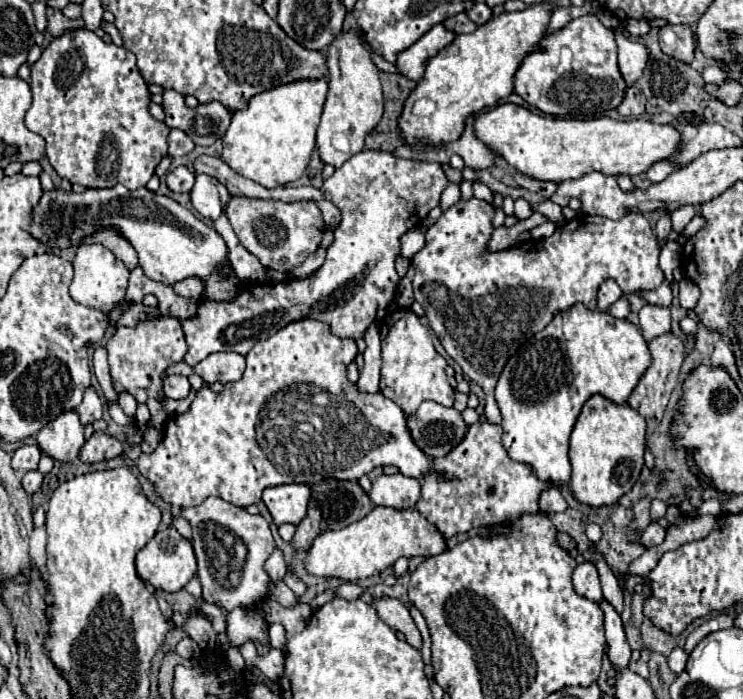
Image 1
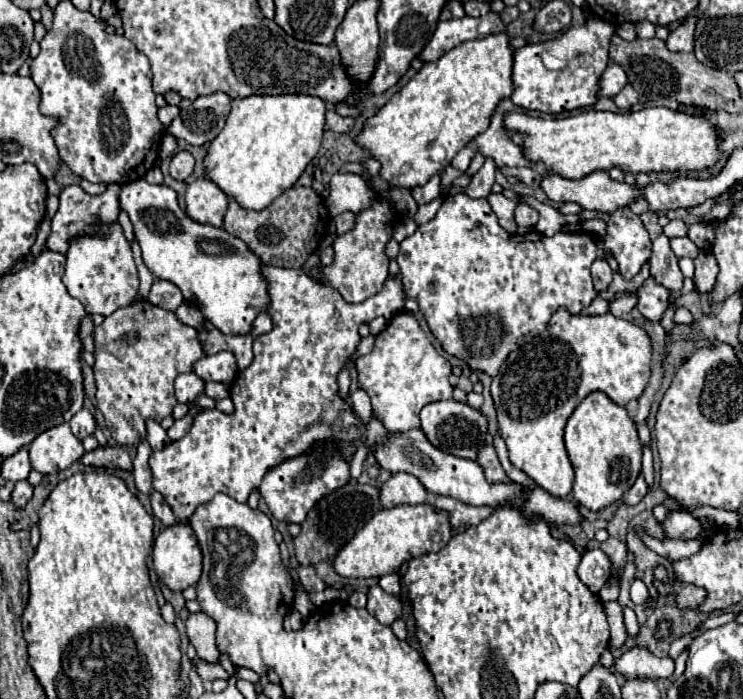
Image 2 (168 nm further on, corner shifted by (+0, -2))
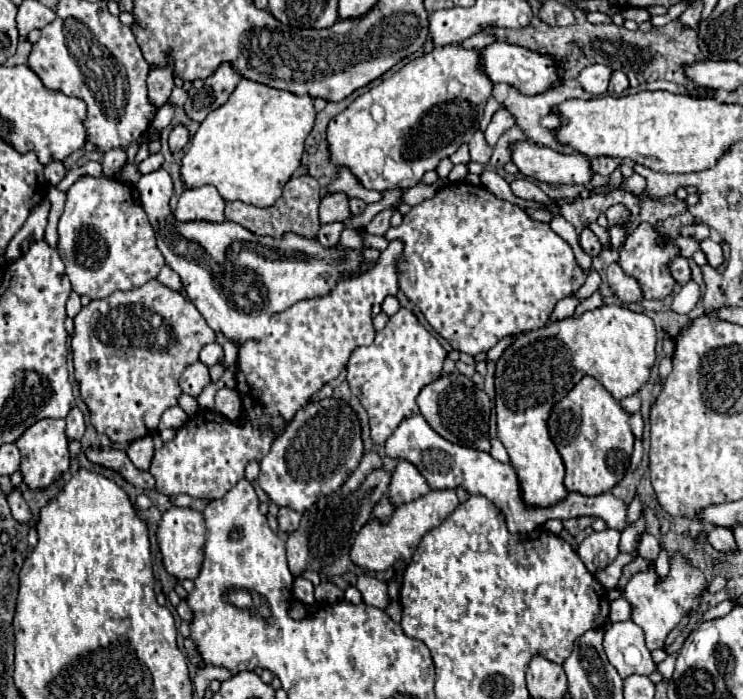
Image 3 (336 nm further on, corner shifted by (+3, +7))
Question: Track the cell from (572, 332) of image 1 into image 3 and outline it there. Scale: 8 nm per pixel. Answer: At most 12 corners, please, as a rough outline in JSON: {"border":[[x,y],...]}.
{"border":[[601,306],[497,360],[497,436],[527,506],[569,494],[545,426],[583,376],[615,400],[655,364],[655,324]]}

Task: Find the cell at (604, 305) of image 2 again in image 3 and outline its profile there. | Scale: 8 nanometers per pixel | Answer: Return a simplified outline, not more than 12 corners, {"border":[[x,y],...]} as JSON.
{"border":[[563,298],[555,304],[549,322],[571,316],[577,298]]}

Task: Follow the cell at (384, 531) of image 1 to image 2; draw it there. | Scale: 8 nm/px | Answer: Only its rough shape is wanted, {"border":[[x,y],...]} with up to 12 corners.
{"border":[[432,505],[378,511],[330,561],[382,577],[448,545]]}

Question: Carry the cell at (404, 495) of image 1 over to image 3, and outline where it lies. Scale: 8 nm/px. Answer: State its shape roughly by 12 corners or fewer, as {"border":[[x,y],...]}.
{"border":[[411,462],[393,470],[387,496],[401,506],[431,488]]}

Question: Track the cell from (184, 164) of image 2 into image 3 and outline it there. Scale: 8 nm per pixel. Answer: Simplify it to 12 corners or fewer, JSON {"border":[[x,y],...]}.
{"border":[[177,124],[169,134],[171,152],[189,142],[189,130]]}

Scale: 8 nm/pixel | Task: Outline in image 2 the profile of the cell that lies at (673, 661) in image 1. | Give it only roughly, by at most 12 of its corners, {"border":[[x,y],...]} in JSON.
{"border":[[634,647],[616,669],[626,677],[672,677],[674,659]]}

